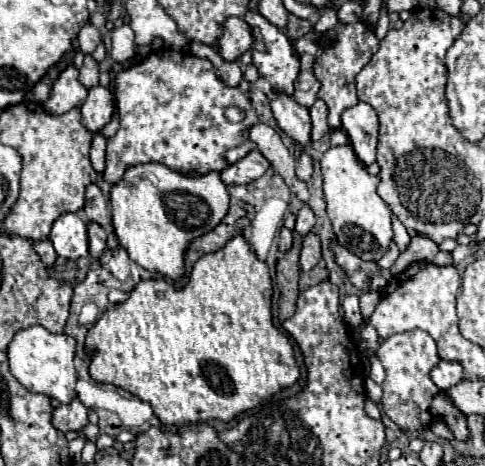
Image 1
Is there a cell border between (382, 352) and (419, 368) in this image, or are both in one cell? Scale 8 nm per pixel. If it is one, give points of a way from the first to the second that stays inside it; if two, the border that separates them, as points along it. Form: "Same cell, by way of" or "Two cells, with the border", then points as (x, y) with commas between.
Same cell, by way of (412, 359), (421, 361)

